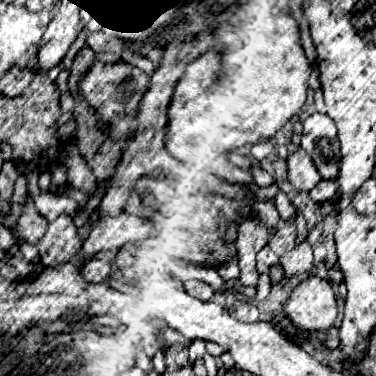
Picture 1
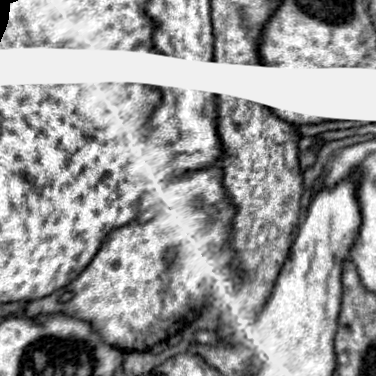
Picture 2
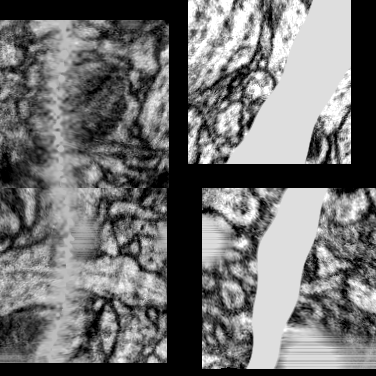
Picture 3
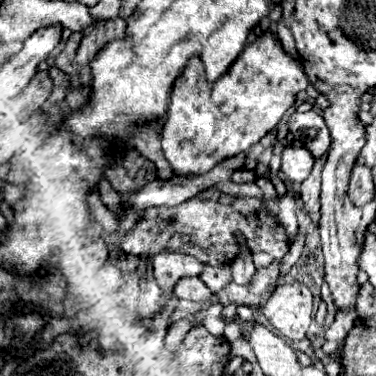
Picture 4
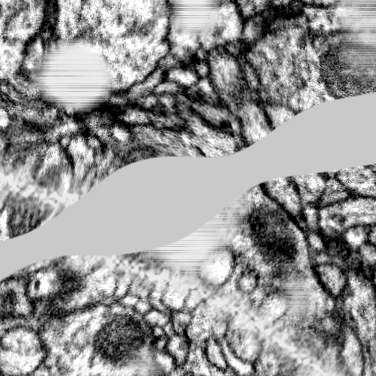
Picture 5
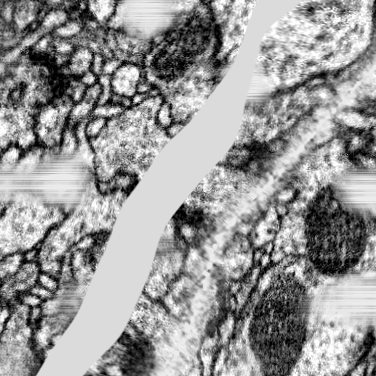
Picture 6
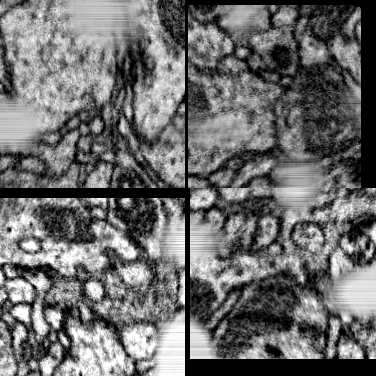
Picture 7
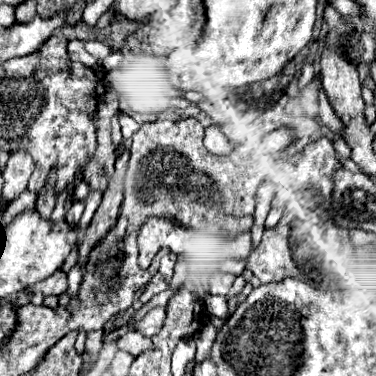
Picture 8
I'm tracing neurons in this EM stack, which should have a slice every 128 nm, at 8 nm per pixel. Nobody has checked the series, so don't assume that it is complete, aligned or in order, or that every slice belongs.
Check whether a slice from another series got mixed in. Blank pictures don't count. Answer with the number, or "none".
2

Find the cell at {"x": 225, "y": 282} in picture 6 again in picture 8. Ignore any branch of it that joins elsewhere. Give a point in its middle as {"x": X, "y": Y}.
{"x": 220, "y": 283}

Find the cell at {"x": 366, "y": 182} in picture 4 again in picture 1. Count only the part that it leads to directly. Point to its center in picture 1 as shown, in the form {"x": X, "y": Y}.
{"x": 366, "y": 201}

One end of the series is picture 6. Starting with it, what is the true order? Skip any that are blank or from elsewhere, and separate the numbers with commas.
6, 8, 5, 7, 3, 1, 4

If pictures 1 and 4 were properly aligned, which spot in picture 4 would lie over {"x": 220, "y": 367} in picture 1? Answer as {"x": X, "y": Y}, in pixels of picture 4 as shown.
{"x": 229, "y": 364}

